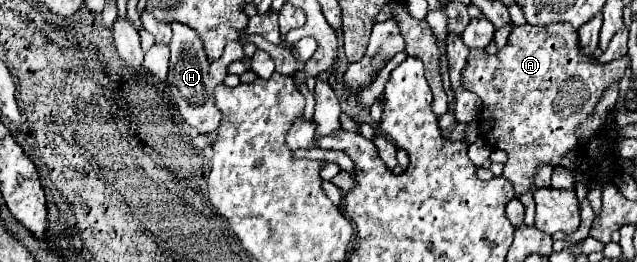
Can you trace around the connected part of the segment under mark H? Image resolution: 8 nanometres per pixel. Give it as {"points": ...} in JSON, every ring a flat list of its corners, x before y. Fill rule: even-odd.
{"points":[[172,22,170,26,174,36,170,42,170,66,168,66,168,76,162,92,172,102,172,112,176,114,176,118,182,118,196,134,214,132,220,126,220,110,216,110,214,106,214,88,216,84,222,84,222,80,226,78,228,64,242,58,242,62,248,62,250,66,250,58,243,58,246,57,243,47,240,41,235,40,226,45,219,60,210,63,196,30,180,22]]}

